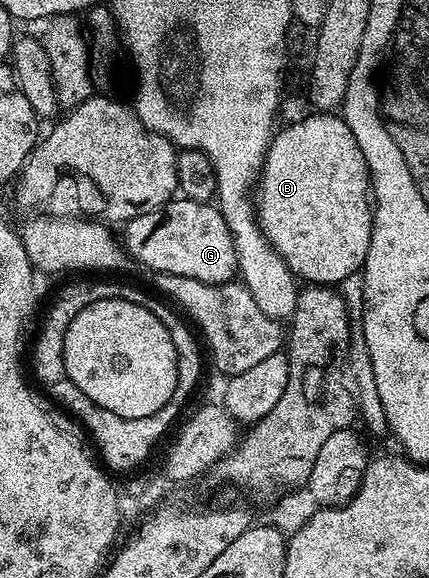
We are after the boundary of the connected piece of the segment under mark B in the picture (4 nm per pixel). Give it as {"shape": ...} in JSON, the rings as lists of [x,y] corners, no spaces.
{"shape":[[[317,112],[321,114],[309,114],[306,118],[301,118],[298,122],[293,122],[290,126],[282,125],[280,129],[276,131],[273,135],[273,142],[269,145],[269,154],[265,158],[265,163],[261,166],[259,171],[259,177],[255,182],[255,190],[257,186],[257,198],[255,194],[255,213],[261,224],[261,231],[265,233],[265,239],[269,241],[271,245],[275,248],[275,252],[279,252],[279,256],[283,256],[283,260],[287,264],[287,268],[291,268],[291,272],[295,275],[302,283],[312,284],[314,286],[332,286],[336,287],[338,284],[343,283],[349,276],[352,274],[358,273],[364,267],[365,257],[367,256],[367,252],[369,251],[369,245],[371,244],[371,232],[373,231],[373,211],[374,207],[371,205],[371,179],[369,176],[369,167],[365,165],[365,157],[363,156],[363,152],[359,148],[359,144],[355,140],[355,136],[351,132],[351,128],[347,123],[345,123],[344,117],[340,113],[337,112]]]}

